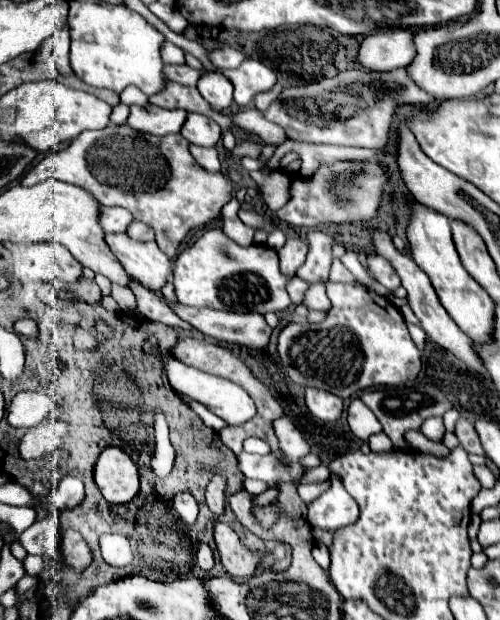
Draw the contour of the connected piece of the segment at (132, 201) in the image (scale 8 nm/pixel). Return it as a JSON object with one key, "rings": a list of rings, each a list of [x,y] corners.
{"rings":[[[107,126],[103,130],[85,130],[65,149],[47,154],[21,182],[33,186],[47,178],[59,178],[89,190],[103,206],[121,206],[137,220],[155,230],[159,248],[169,256],[177,256],[183,238],[199,226],[217,220],[221,206],[233,190],[227,174],[209,174],[189,152],[189,142],[181,134],[163,138],[133,132],[131,126]]]}

